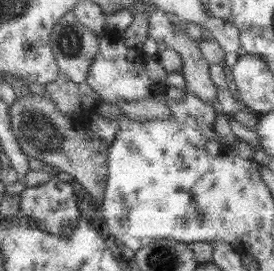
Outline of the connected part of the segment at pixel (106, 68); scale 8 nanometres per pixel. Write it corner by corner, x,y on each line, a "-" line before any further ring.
104,30
98,37
100,48
90,67
87,83
106,102
136,102
144,98
155,98
164,103
167,100
166,84
155,83
146,72
146,55
142,49
126,46
114,30

